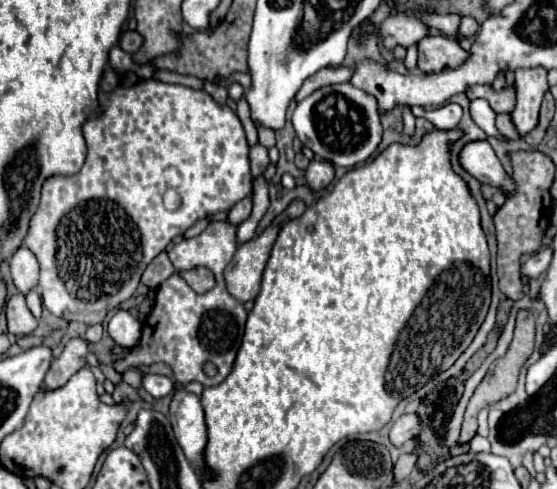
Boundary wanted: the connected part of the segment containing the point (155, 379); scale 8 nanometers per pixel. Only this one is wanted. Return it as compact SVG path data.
M147 374L143 378L143 388L153 396L153 398L163 398L169 396L175 390L175 382L169 376L161 374Z

